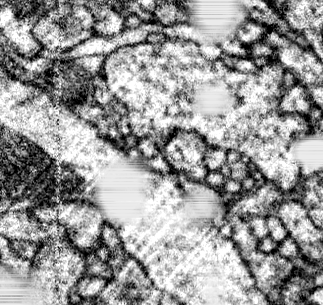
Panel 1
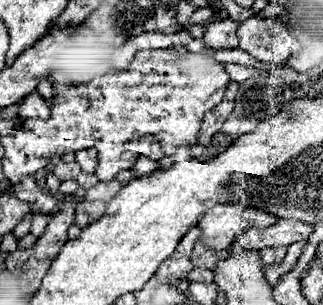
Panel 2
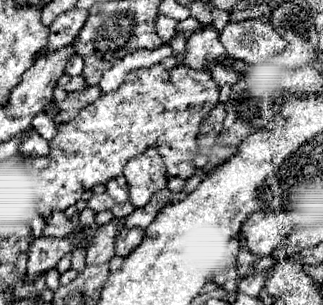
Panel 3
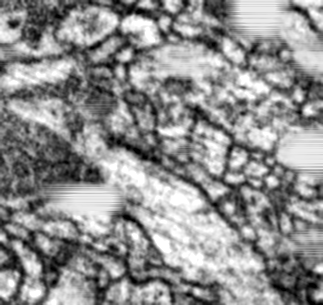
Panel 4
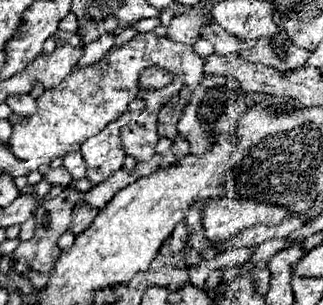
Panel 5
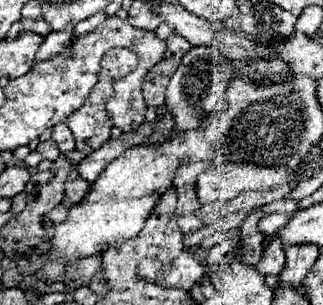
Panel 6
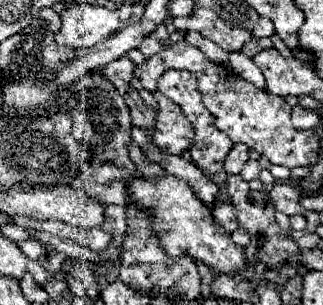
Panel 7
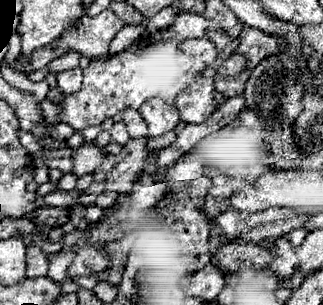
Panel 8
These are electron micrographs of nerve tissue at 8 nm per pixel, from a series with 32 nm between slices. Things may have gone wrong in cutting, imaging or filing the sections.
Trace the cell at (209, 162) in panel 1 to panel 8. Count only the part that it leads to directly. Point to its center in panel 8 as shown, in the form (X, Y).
(134, 123)

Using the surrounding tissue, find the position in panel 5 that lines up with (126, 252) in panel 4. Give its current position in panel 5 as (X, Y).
(186, 259)

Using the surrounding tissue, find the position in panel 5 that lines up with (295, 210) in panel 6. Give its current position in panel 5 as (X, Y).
(305, 246)

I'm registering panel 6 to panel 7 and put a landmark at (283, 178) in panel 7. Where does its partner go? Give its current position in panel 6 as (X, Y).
(17, 159)

